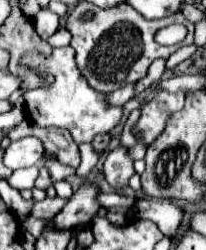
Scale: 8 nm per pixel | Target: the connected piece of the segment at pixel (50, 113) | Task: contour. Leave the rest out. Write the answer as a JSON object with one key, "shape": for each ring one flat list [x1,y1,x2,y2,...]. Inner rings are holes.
{"shape":[[70,46,64,48,52,48,52,54,48,58,42,56,28,56,24,62,28,62,34,68,40,68,42,72,52,72,54,74,54,84,48,88,38,88,38,90,28,90,24,94,26,100,26,112,30,116,32,122,36,122,38,126,58,126,58,128,66,128,74,142,92,142,92,138,100,132,110,132,122,116,122,108,106,108,106,96,96,94,96,90,92,90,88,86,88,82,84,82,84,76,76,70,76,62,74,62,74,50]]}

